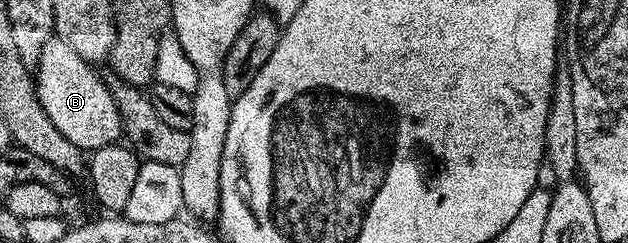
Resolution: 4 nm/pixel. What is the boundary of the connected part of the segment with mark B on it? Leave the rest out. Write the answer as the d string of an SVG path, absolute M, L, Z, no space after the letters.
M50 38L39 54L35 69L37 97L47 110L47 118L55 122L59 134L67 138L75 147L82 150L96 150L108 144L118 143L122 139L121 115L115 106L109 84L101 81L98 69L88 64L67 42Z

